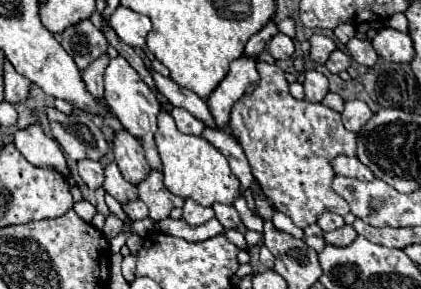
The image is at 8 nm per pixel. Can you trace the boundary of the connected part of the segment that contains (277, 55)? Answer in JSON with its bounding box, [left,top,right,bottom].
[268,33,294,59]

